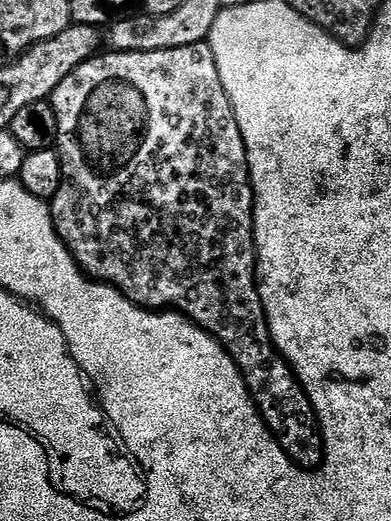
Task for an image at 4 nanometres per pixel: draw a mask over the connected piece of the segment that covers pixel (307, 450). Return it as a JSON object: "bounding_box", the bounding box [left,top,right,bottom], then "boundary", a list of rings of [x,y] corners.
{"bounding_box":[50,41,324,471],"boundary":[[[203,41],[194,43],[190,47],[174,47],[166,51],[101,52],[86,63],[82,63],[82,67],[74,67],[74,71],[70,71],[70,75],[66,75],[62,83],[58,83],[50,100],[54,107],[54,115],[58,119],[58,135],[54,148],[59,153],[62,163],[62,187],[58,187],[58,195],[54,195],[50,202],[52,222],[56,234],[72,252],[73,259],[92,280],[115,285],[116,290],[123,297],[130,299],[140,308],[175,311],[216,338],[234,359],[240,372],[244,374],[250,395],[260,408],[260,418],[276,436],[276,442],[280,444],[282,451],[286,451],[286,455],[297,469],[309,471],[319,469],[324,462],[324,436],[320,433],[320,421],[316,417],[306,391],[300,385],[296,374],[292,372],[291,365],[272,344],[272,333],[268,330],[268,316],[264,314],[262,307],[260,286],[256,283],[258,250],[252,230],[252,181],[248,178],[248,152],[230,99],[222,87],[222,79],[218,75],[218,63],[214,59],[211,45]]]}

